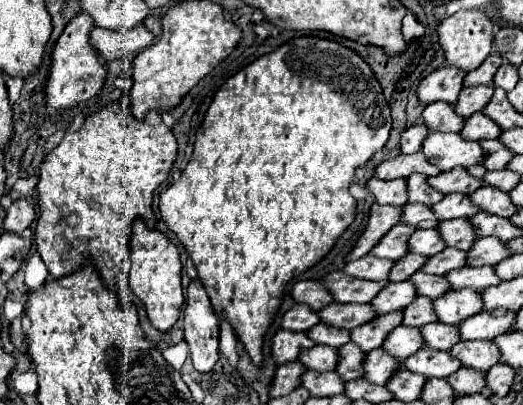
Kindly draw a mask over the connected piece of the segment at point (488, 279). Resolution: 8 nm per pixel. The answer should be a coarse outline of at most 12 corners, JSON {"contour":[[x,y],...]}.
{"contour":[[463,267],[445,275],[453,289],[499,285],[495,267]]}

